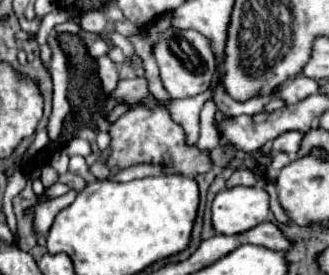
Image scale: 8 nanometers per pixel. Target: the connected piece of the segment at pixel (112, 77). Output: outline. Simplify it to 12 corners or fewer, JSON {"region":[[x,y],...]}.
{"region":[[107,55],[99,57],[103,91],[113,93],[119,81],[117,65]]}

